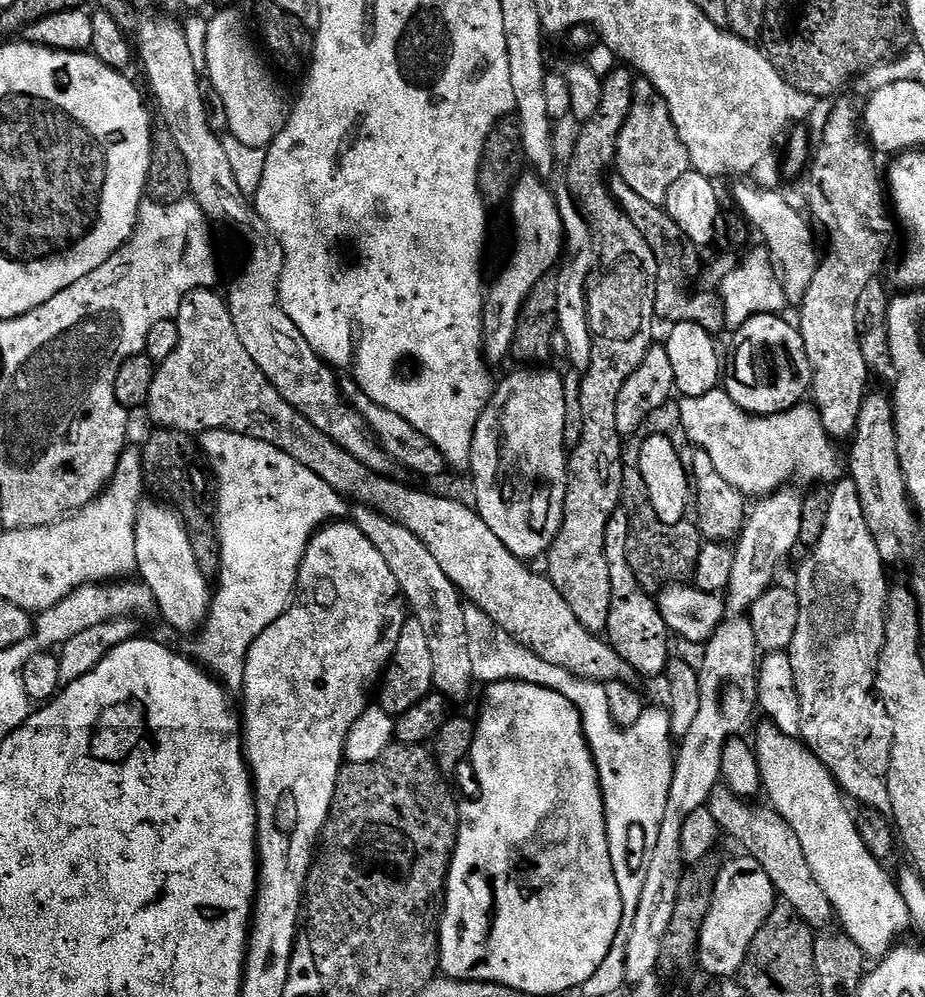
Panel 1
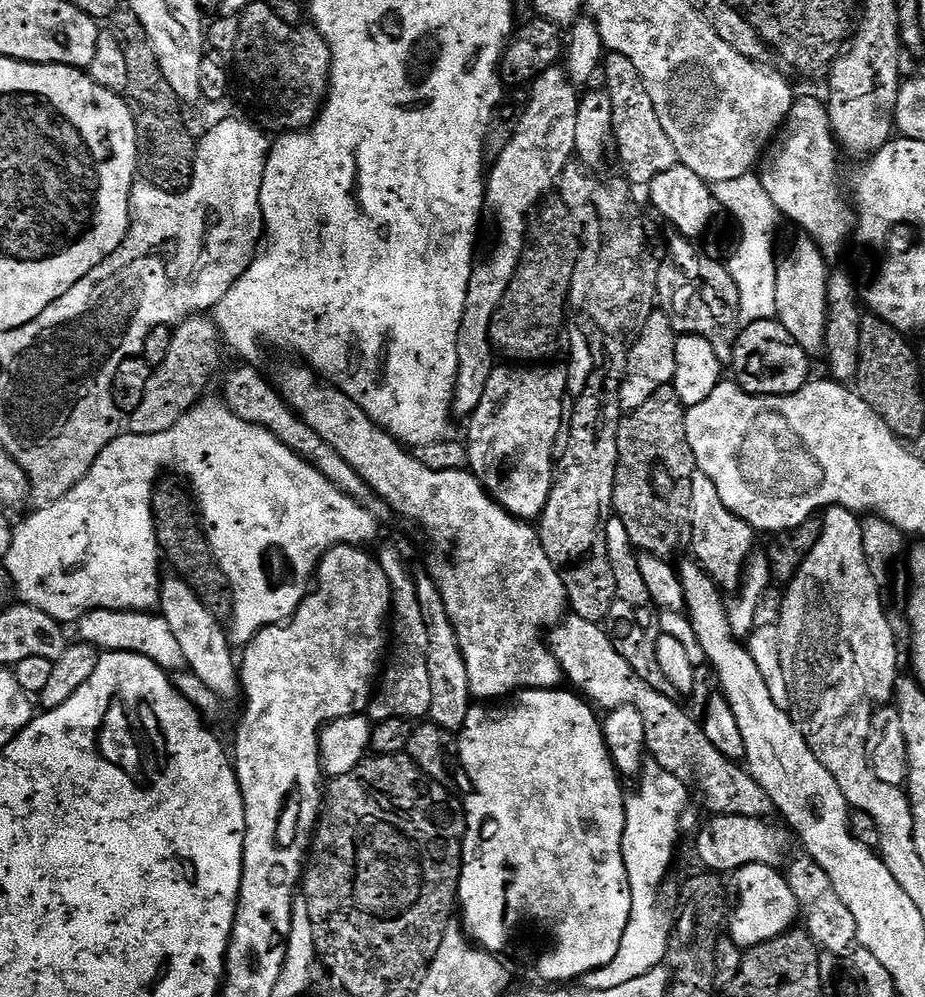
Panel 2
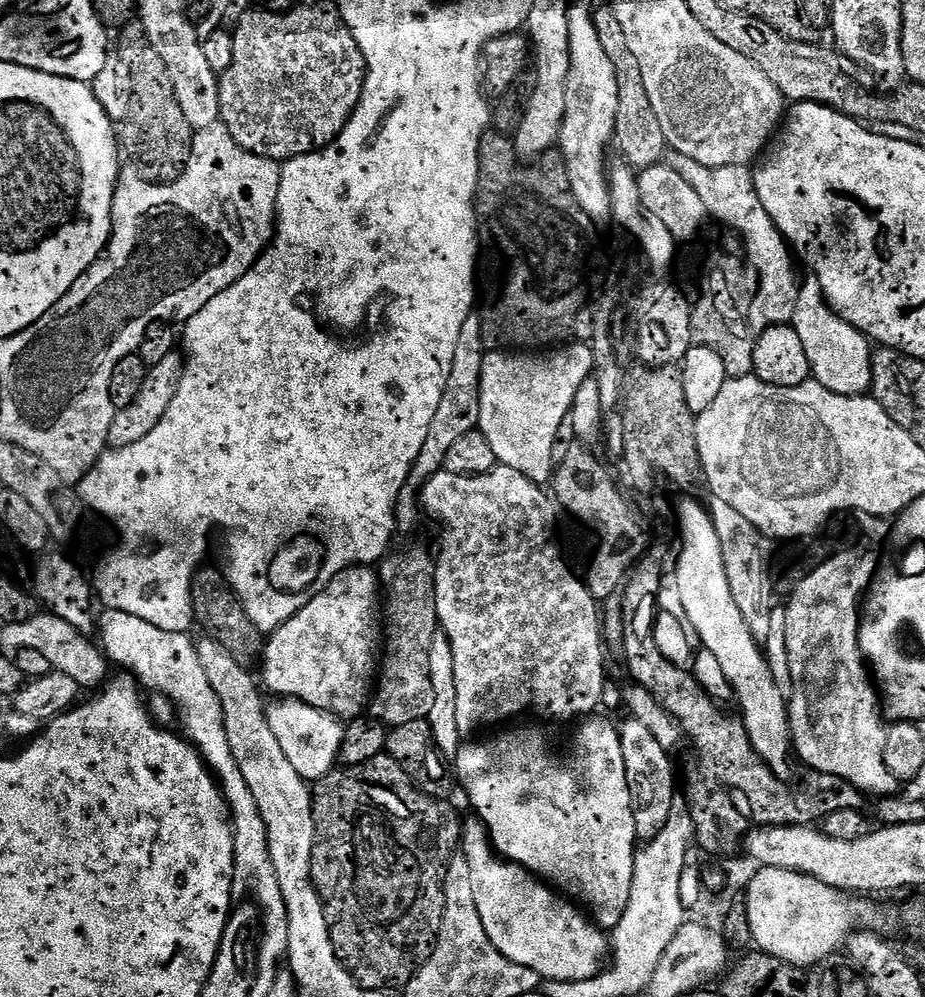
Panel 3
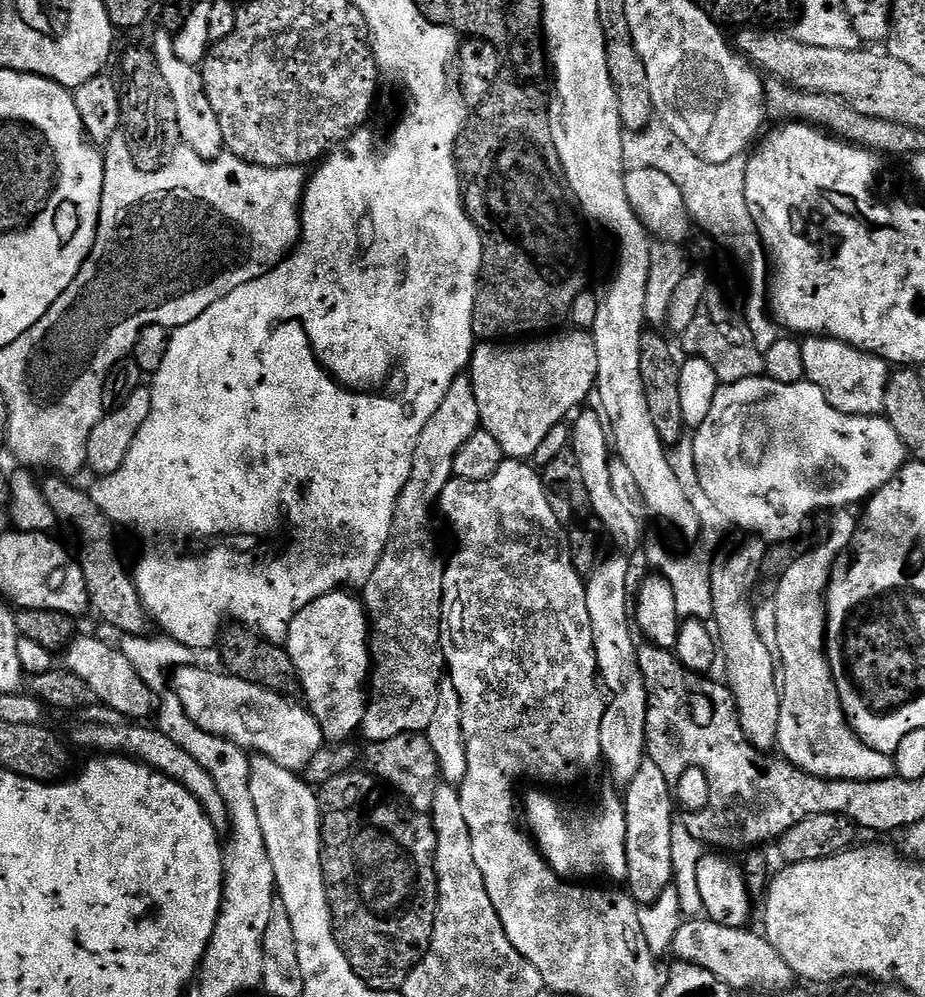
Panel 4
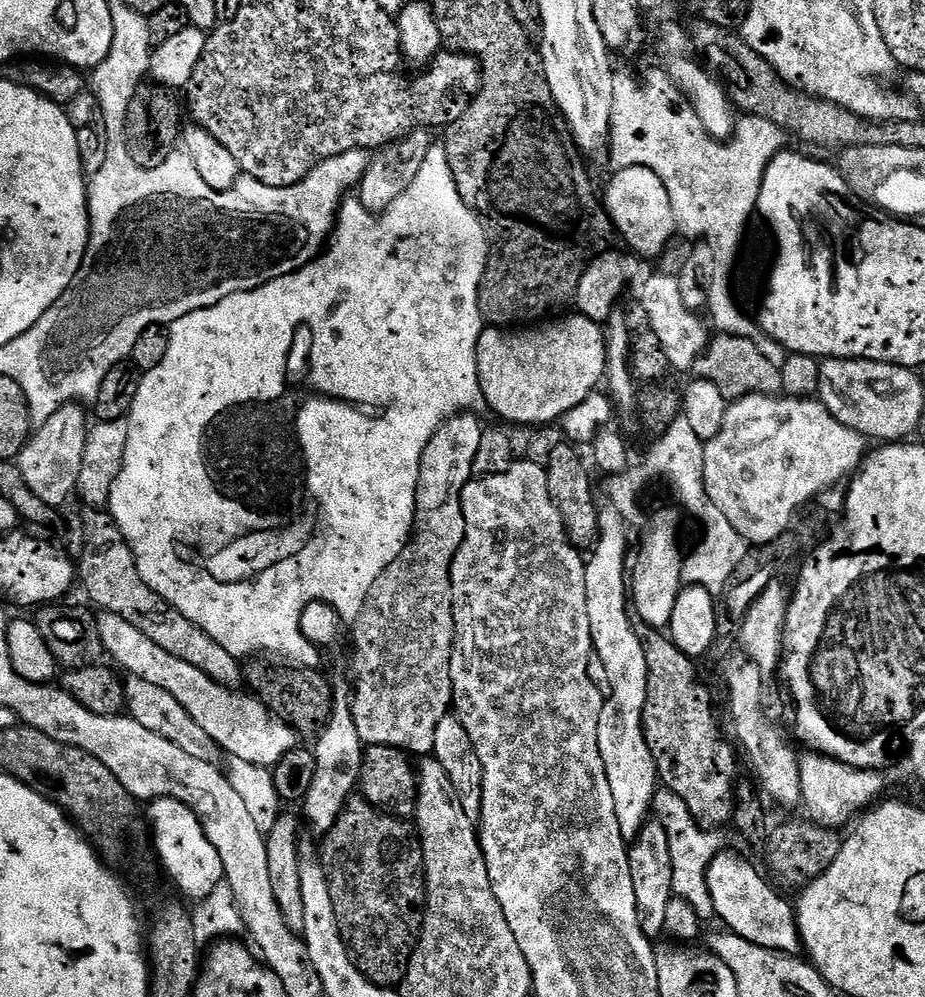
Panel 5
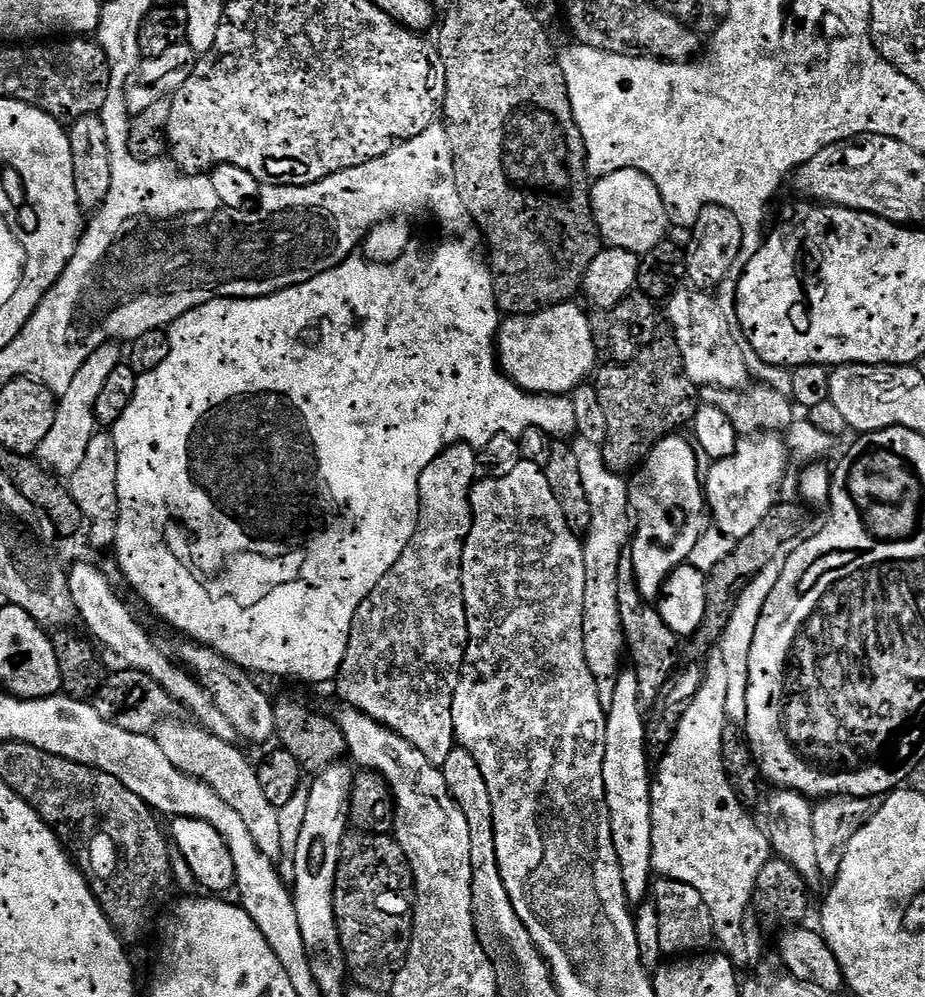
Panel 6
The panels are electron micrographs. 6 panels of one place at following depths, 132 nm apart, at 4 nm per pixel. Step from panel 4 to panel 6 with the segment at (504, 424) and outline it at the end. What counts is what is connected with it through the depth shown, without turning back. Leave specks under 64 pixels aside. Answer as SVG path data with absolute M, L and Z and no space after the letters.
M569 302L559 304L553 308L547 308L538 314L508 316L501 319L500 331L496 334L498 367L522 391L535 392L538 396L572 394L577 387L583 385L593 375L594 369L597 367L598 353L594 346L592 322L589 313L584 313L578 305L579 303Z

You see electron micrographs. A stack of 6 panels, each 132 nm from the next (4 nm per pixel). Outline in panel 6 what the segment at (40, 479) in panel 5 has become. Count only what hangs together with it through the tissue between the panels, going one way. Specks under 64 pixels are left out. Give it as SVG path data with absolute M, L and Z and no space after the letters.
M119 343L103 344L86 358L86 362L74 374L66 394L57 399L54 423L42 440L36 455L37 460L53 475L70 478L75 470L78 470L90 438L98 428L94 407L98 402L99 392L103 389L106 379L110 378L111 371L122 362L123 356L124 352Z

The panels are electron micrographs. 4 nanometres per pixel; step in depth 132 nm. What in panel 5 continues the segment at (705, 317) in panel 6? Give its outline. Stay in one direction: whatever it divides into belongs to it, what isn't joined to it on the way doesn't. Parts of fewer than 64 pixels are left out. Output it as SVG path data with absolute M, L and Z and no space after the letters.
M653 274L648 281L640 288L640 296L638 302L642 306L642 310L646 310L646 315L650 317L650 326L654 326L654 334L658 334L658 342L662 346L662 350L668 359L669 369L687 373L692 367L692 363L708 349L710 339L710 328L703 320L699 320L697 313L687 308L685 302L682 302L682 296L679 294L679 282L677 277L662 276Z

